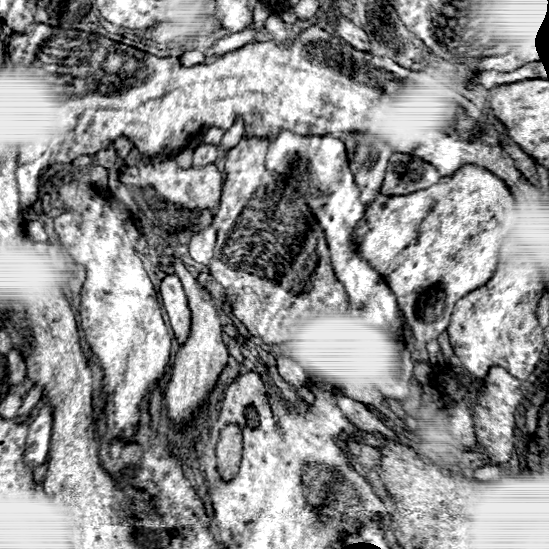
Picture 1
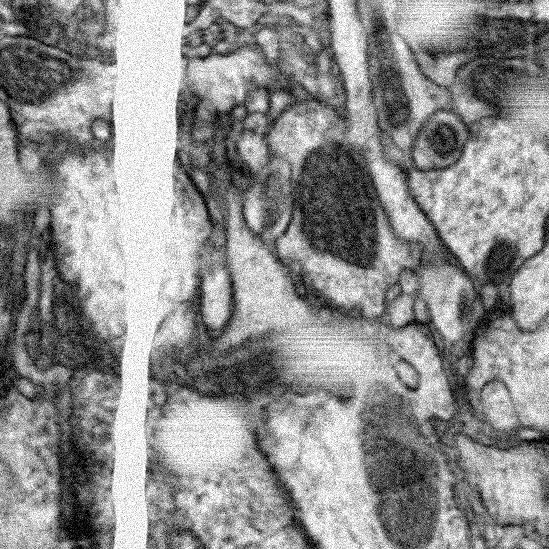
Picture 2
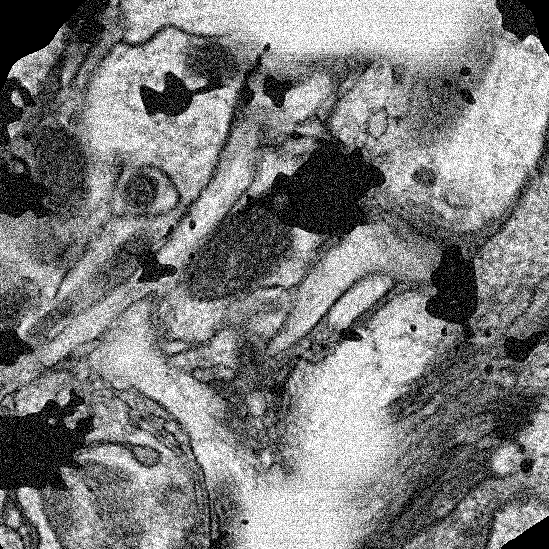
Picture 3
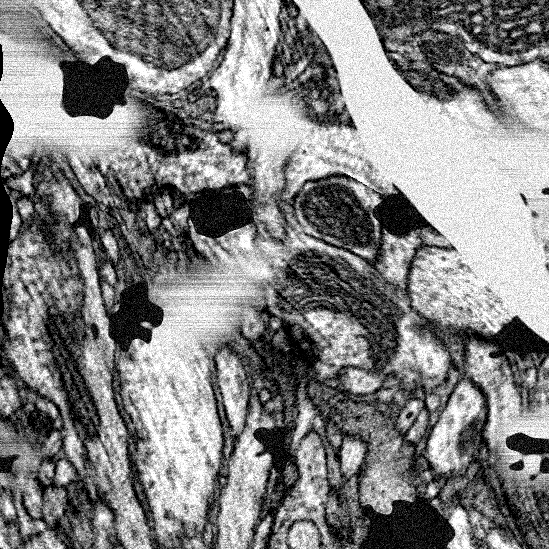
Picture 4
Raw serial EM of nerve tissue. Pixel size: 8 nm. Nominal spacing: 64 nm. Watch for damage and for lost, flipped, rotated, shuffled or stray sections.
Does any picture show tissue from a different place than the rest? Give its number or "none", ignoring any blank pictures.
none

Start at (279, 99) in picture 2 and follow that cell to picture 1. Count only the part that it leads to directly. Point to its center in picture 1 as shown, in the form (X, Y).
(233, 137)

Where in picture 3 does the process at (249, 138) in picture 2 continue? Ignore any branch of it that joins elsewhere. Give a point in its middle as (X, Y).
(225, 347)

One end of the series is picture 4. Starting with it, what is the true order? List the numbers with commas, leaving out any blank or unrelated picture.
4, 1, 3, 2

